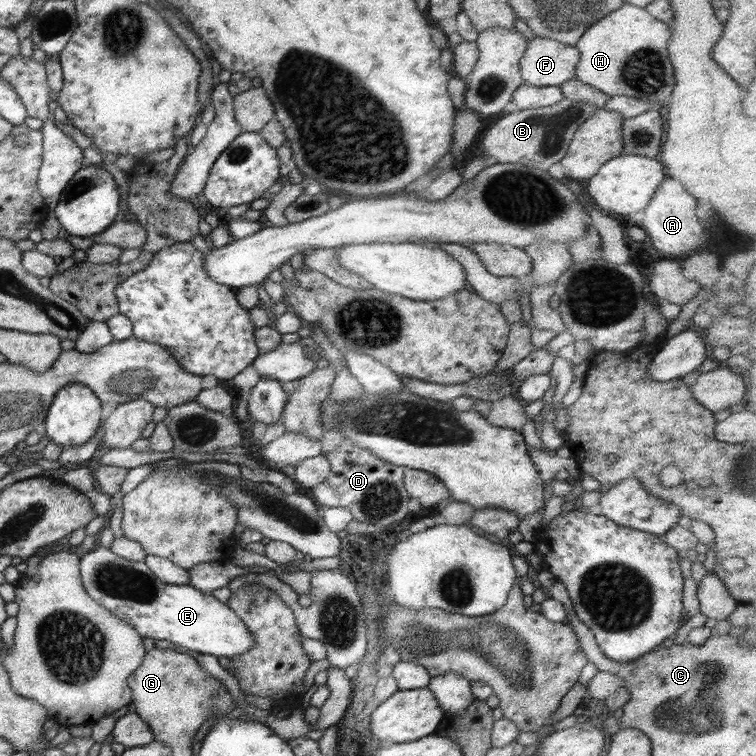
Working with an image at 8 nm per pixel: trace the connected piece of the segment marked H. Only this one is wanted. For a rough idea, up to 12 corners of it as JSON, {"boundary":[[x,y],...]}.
{"boundary":[[624,3],[575,43],[574,79],[656,106],[668,25]]}

